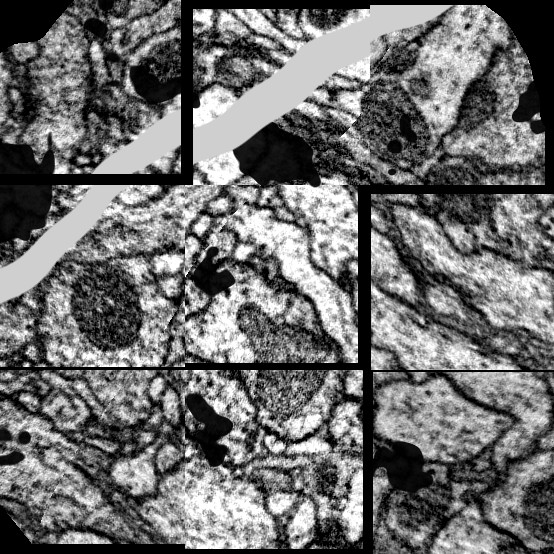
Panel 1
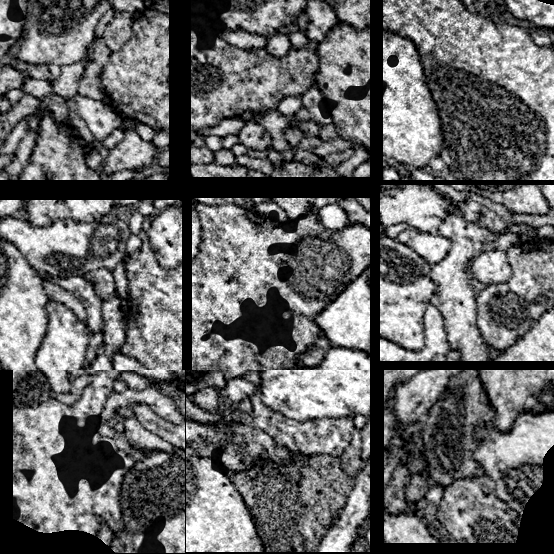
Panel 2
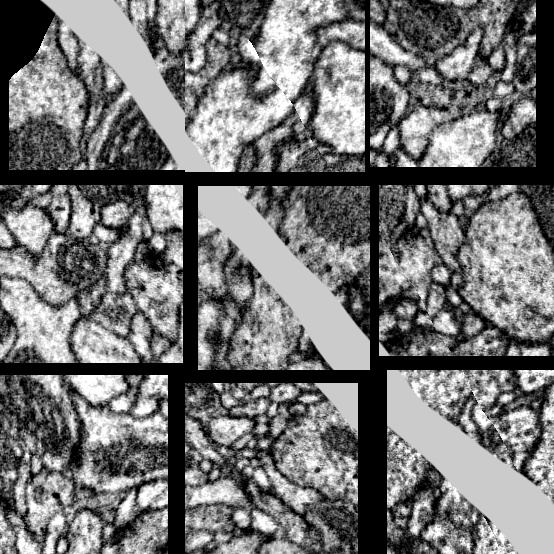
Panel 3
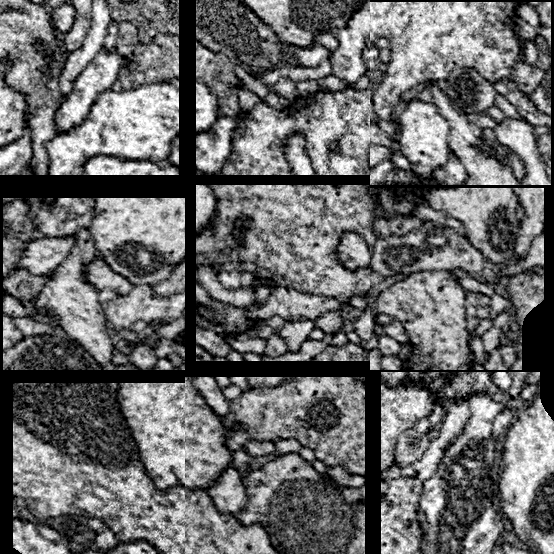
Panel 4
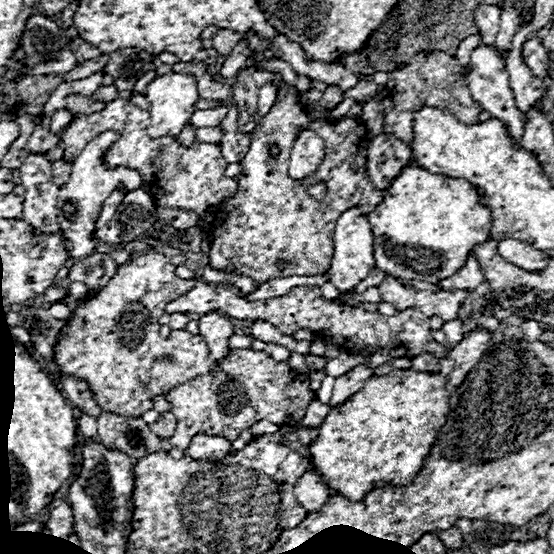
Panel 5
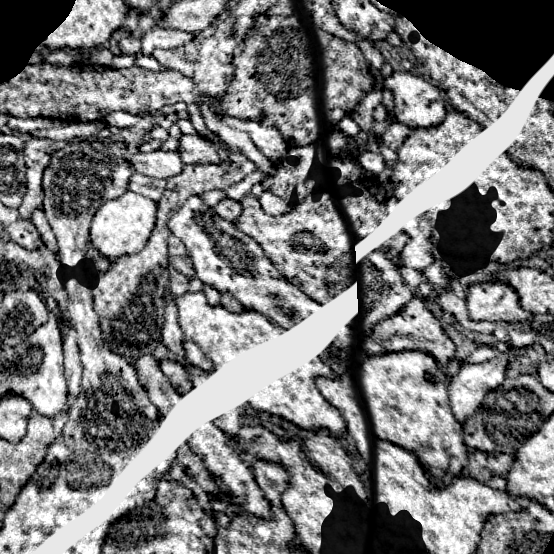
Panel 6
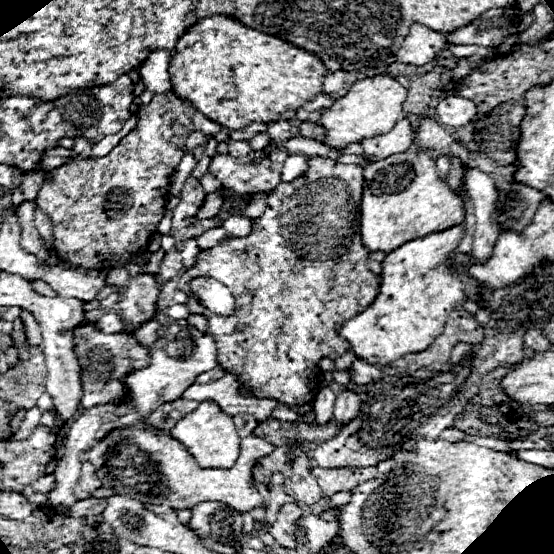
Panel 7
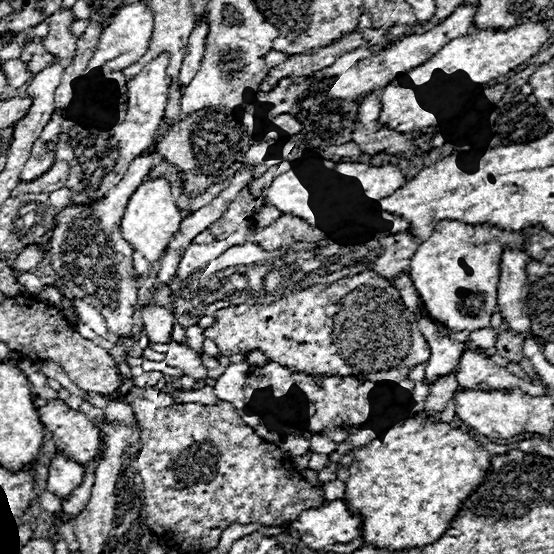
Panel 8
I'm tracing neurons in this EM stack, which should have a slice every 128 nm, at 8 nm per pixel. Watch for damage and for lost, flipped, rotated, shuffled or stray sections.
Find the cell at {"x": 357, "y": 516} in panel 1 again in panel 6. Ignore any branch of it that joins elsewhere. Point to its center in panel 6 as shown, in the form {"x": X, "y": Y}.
{"x": 467, "y": 390}

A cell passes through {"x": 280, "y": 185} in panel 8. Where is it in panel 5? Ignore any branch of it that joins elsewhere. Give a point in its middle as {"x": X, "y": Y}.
{"x": 524, "y": 205}

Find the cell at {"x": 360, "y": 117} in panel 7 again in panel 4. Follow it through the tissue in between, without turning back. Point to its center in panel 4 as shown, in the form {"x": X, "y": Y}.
{"x": 142, "y": 305}

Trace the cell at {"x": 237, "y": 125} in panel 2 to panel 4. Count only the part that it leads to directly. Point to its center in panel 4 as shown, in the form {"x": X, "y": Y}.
{"x": 295, "y": 335}

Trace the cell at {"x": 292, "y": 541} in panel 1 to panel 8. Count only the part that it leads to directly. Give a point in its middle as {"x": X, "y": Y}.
{"x": 473, "y": 371}

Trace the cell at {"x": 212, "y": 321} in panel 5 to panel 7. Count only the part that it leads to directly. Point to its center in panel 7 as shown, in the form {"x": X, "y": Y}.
{"x": 137, "y": 305}

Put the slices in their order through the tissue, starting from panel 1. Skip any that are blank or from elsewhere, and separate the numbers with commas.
1, 6, 8, 3, 7, 2, 4, 5

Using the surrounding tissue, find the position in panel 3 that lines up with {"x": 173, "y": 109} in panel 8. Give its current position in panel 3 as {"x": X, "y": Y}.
{"x": 39, "y": 283}

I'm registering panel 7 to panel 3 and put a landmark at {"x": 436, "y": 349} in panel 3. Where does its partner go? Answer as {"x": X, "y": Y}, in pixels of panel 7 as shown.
{"x": 159, "y": 148}

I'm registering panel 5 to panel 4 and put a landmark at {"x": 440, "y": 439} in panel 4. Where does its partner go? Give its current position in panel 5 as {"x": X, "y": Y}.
{"x": 129, "y": 415}

